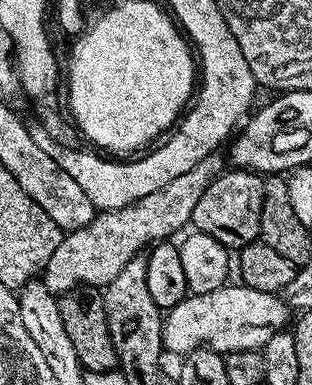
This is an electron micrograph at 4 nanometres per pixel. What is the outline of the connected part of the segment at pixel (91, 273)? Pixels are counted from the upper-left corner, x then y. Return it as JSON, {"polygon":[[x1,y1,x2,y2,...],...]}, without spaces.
{"polygon":[[212,154,206,156,201,162,197,162,197,166,193,166,193,170,189,170,185,174,177,174,173,178,173,182,161,186,161,190,153,190,153,194,145,194,145,198,137,198,137,202,133,202,124,208,108,208,100,211,85,226,81,226,77,230,66,233,64,235,61,246,57,246,57,250,53,250,53,258,49,258,46,268,41,273,43,285,56,294,65,293,80,285,102,289,109,282,113,282,113,278,117,278,117,274,121,274,121,270,125,266,125,262,129,262,129,258,140,255,148,246,166,241,171,238,174,232,182,233,184,229,191,223,191,215,197,207,197,202,201,199,201,194,205,194,205,190,214,182,215,177,224,171,225,160,223,164,222,155]]}

